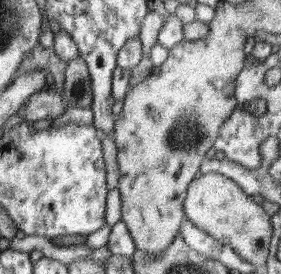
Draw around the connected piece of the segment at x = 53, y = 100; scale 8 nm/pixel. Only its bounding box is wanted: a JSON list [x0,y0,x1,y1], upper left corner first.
[20,88,66,122]

